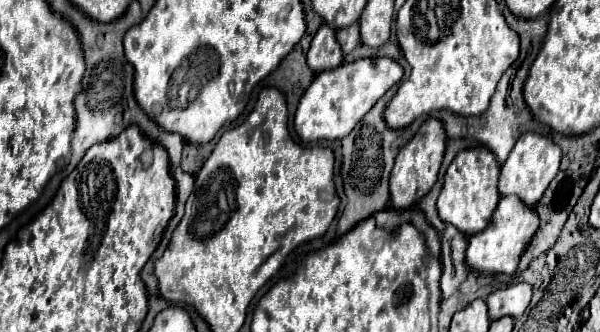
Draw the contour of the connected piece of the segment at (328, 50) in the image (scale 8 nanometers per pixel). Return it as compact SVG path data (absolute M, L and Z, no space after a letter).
M322 23L320 29L316 31L310 51L308 51L308 67L314 73L328 71L328 69L338 67L342 63L342 57L344 57L344 53L340 49L340 43L336 41L336 31L332 27L328 27L326 23Z

